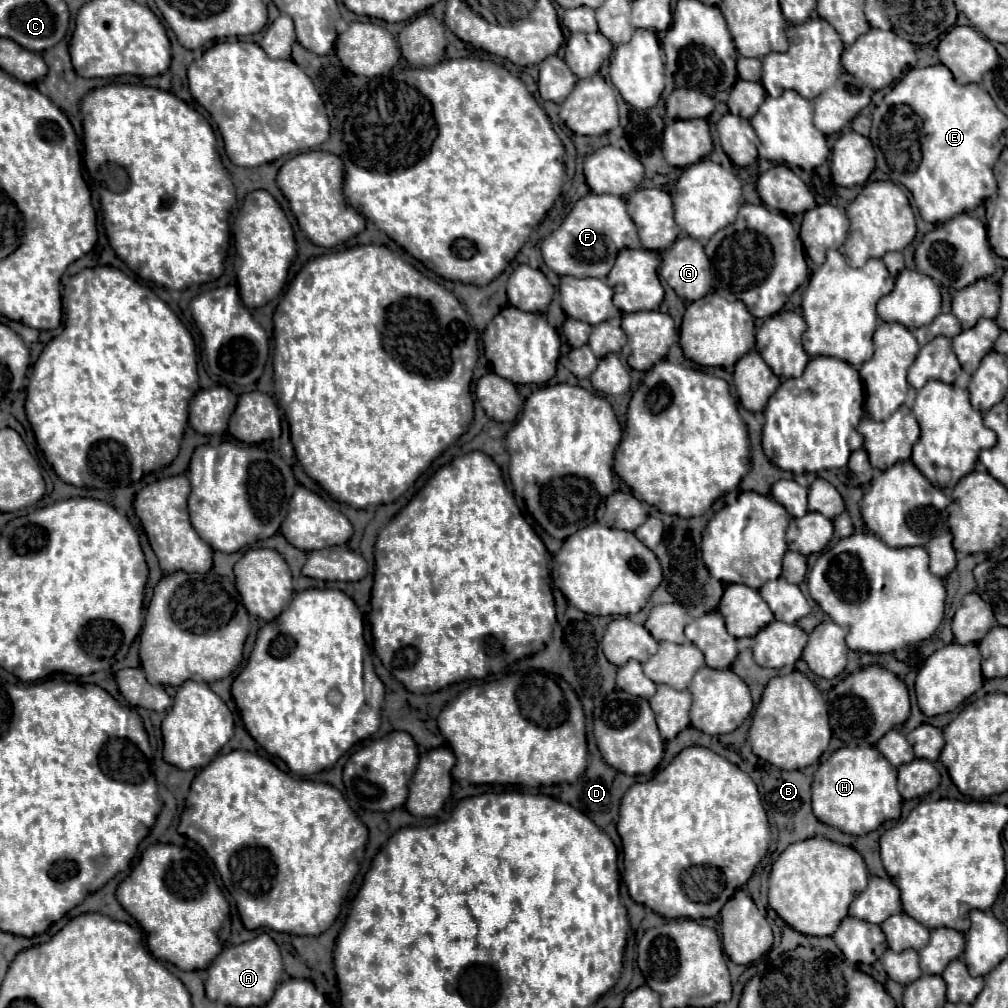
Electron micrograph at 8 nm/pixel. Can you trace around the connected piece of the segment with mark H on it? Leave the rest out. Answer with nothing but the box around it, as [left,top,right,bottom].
[812,745,902,835]

